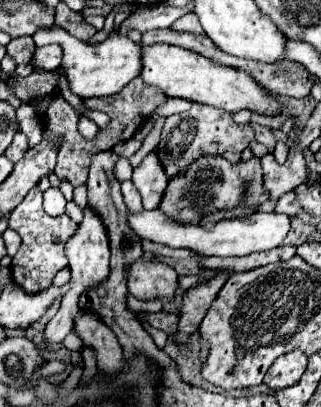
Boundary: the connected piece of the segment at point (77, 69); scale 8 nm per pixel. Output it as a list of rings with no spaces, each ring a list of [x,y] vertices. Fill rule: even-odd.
[[[54,26],[54,28],[42,28],[32,37],[36,47],[55,41],[62,46],[64,50],[62,64],[66,66],[66,78],[68,78],[70,90],[78,94],[80,98],[118,94],[126,84],[130,84],[136,76],[140,76],[140,70],[142,70],[142,60],[140,60],[142,44],[132,42],[128,36],[112,36],[112,38],[106,38],[106,42],[98,46],[90,46],[86,42],[74,40],[74,36],[68,36],[66,30]]]

